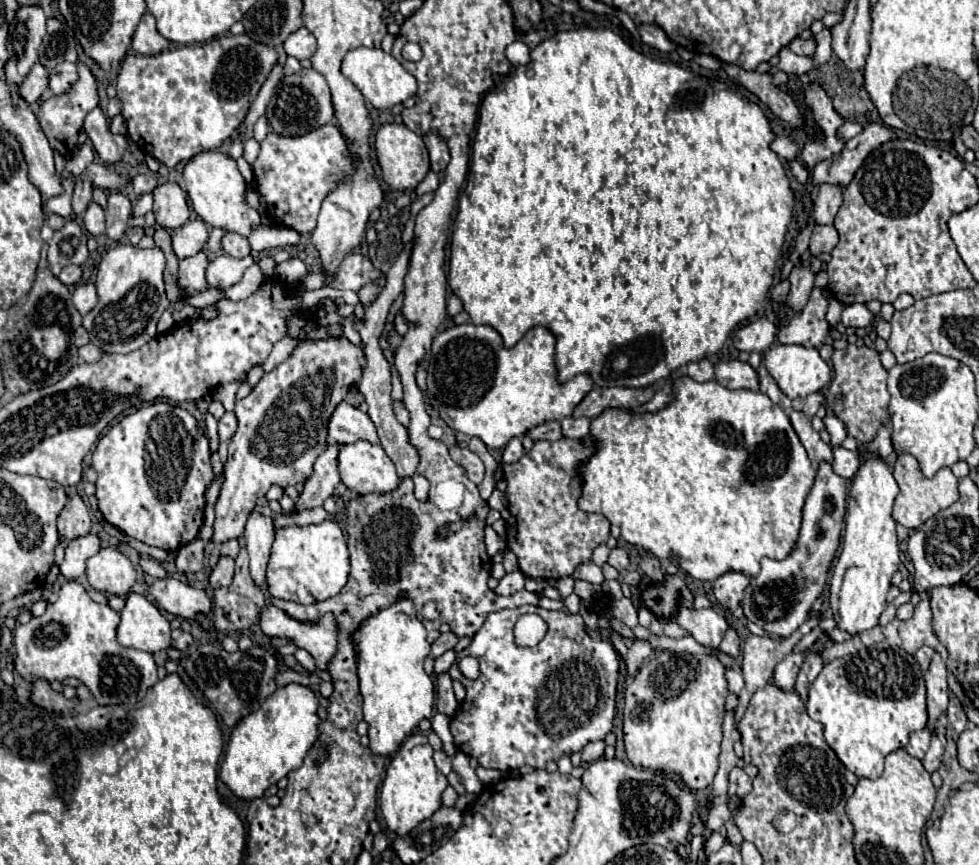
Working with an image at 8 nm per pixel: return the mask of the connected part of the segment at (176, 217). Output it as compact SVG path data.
M165 183L157 185L153 191L155 203L153 203L153 213L155 221L165 227L165 229L179 229L189 221L189 205L187 205L187 195L181 191L177 183Z

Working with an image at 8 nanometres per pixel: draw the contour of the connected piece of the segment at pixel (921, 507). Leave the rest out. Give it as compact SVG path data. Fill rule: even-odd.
M909 453L897 455L897 461L893 465L893 477L899 485L899 495L897 495L895 507L893 507L893 519L907 529L919 529L929 517L937 515L941 509L953 505L959 499L957 477L951 473L949 467L939 469L939 473L933 479L927 479L927 477L923 477L923 473L919 469L917 459Z

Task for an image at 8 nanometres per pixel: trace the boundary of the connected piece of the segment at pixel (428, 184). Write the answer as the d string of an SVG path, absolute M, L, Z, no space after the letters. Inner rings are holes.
M429 171L427 175L425 175L425 179L417 185L417 195L423 195L423 193L429 193L429 191L435 191L439 187L439 181L437 181L437 175L433 173L433 171Z

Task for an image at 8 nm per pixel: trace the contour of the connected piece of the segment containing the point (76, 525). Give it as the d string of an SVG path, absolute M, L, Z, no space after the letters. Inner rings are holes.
M71 497L67 507L61 511L57 519L59 535L65 539L77 539L91 531L91 515L89 507L83 503L81 497Z

